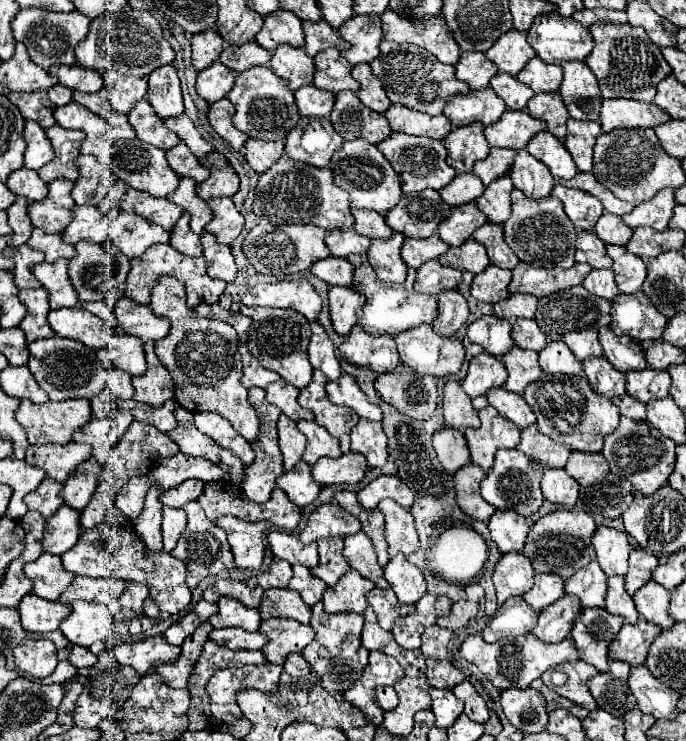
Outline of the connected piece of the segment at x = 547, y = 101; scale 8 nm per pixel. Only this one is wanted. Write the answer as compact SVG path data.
M542 92L536 94L528 102L528 112L534 118L540 118L548 124L548 132L554 134L556 138L566 136L566 120L568 120L568 110L564 106L564 100L560 98L560 92Z

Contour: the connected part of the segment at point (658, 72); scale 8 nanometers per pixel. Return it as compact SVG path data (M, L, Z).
M592 24L594 50L584 58L588 68L598 78L604 98L632 98L642 102L652 102L656 96L656 86L670 74L670 66L664 60L660 48L646 36L642 28L630 24Z

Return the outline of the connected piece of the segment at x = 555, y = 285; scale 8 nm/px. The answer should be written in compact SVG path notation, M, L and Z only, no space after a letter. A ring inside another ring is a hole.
M520 262L512 270L512 282L508 290L524 292L540 298L540 296L548 296L552 292L582 284L584 278L590 274L590 270L592 268L588 264L578 264L578 262L568 270L548 270L548 268Z

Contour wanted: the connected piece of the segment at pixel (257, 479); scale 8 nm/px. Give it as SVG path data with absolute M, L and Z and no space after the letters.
M250 388L250 404L256 408L256 414L258 414L262 426L260 426L260 442L252 444L252 450L256 452L256 460L254 460L252 466L246 468L242 490L248 496L248 500L262 504L262 502L268 502L268 498L270 498L274 486L276 486L276 478L284 472L282 454L280 454L280 448L278 448L278 432L276 432L276 422L278 422L280 410L266 400L266 392L262 388Z

